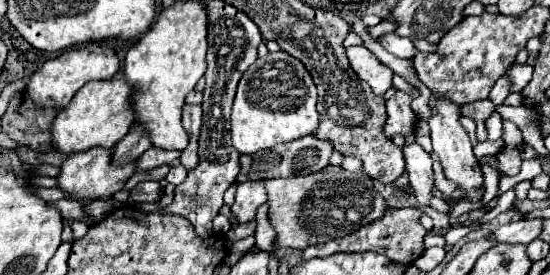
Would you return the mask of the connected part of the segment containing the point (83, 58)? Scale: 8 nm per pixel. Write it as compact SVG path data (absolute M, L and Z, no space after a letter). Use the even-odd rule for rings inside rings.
M89 43L85 47L65 51L63 55L45 61L43 67L33 73L33 77L31 77L29 85L27 85L27 93L29 93L29 97L33 99L33 103L37 107L63 109L85 83L113 79L117 71L119 71L117 55L111 49L107 49L107 47L101 47L97 43Z

